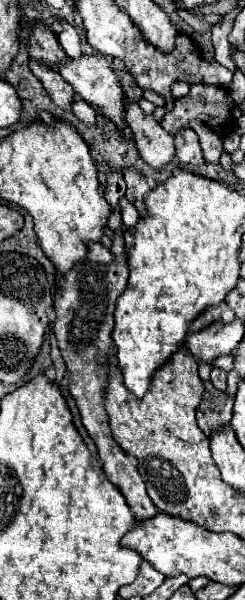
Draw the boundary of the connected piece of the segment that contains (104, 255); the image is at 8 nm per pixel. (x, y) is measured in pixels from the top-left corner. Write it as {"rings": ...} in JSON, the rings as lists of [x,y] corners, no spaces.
{"rings":[[[90,242],[90,246],[88,246],[88,258],[94,260],[94,262],[108,264],[110,262],[110,250],[104,248],[100,242]]]}

